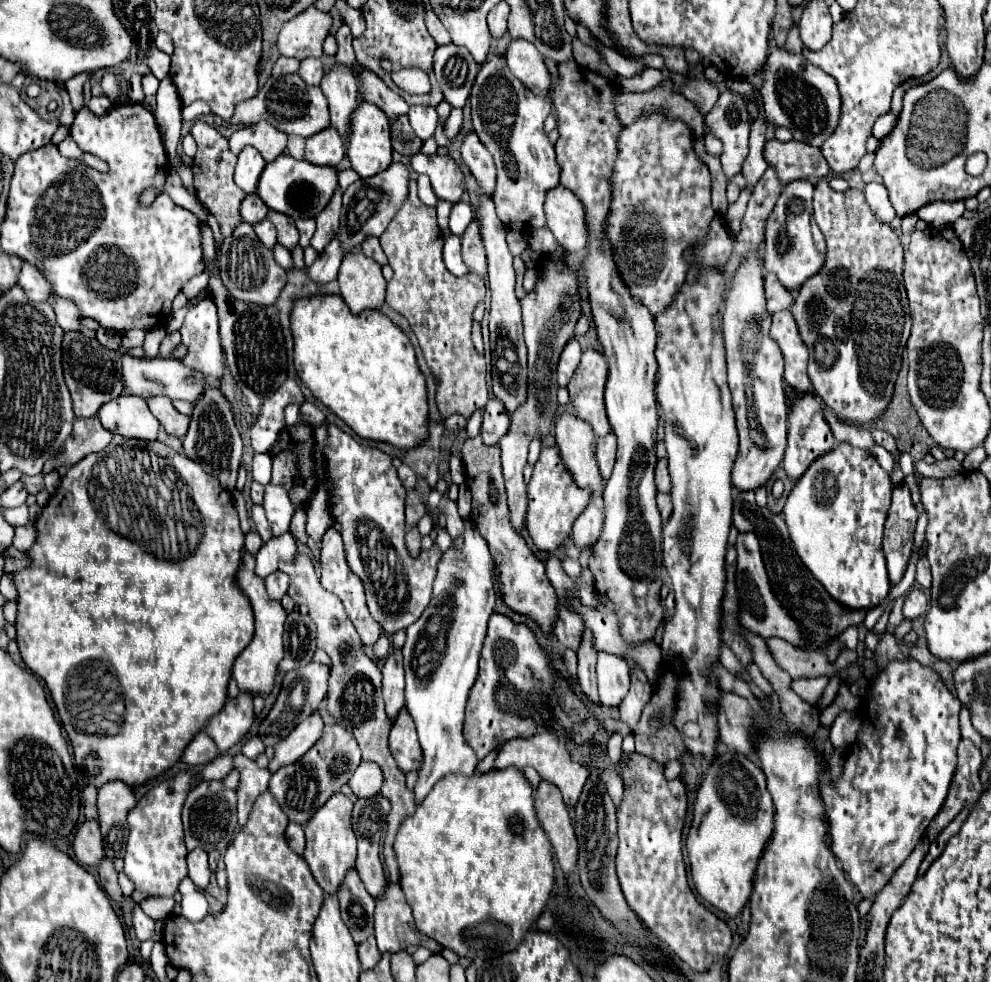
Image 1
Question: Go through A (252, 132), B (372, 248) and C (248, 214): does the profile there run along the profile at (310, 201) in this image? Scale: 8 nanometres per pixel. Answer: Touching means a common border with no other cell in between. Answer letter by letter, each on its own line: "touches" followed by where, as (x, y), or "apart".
A: touches (277, 157)
B: apart
C: touches (263, 201)

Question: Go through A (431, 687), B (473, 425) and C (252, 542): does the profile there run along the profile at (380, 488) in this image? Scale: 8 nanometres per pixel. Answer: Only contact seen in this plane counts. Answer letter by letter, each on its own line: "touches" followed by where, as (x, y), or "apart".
A: touches (431, 596)
B: apart
C: apart

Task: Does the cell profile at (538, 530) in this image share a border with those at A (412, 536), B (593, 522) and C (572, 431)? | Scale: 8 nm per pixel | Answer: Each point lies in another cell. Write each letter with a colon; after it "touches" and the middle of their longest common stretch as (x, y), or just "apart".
A: apart
B: touches (577, 517)
C: touches (571, 473)

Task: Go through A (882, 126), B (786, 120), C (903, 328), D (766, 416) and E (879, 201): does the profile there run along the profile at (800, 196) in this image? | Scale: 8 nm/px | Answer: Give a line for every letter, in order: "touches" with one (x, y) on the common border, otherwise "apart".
A: apart
B: apart
C: touches (822, 234)
D: touches (762, 263)
E: apart

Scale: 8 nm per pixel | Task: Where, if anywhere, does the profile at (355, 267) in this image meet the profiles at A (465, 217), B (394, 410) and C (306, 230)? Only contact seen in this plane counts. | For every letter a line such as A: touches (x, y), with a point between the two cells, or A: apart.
A: apart
B: touches (351, 310)
C: apart

